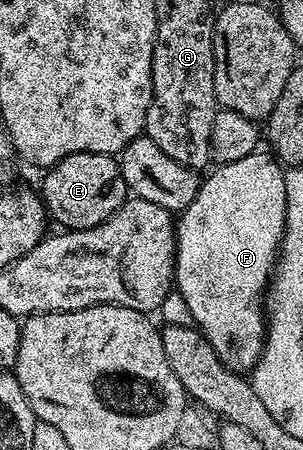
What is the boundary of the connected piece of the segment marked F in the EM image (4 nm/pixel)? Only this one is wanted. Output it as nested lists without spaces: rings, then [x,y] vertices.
[[[258,149],[251,152],[247,157],[239,157],[239,161],[222,163],[214,166],[212,170],[202,178],[199,193],[195,193],[195,201],[187,205],[187,209],[176,216],[175,226],[177,229],[177,274],[175,276],[176,294],[181,294],[181,299],[185,302],[185,307],[189,310],[189,315],[197,330],[205,334],[205,340],[213,346],[213,352],[223,361],[223,365],[230,371],[238,373],[252,372],[253,366],[259,361],[261,350],[265,348],[265,333],[267,330],[267,315],[263,310],[263,296],[266,294],[269,280],[273,274],[273,269],[281,249],[281,239],[285,236],[285,214],[287,213],[287,189],[285,188],[286,172],[282,164],[278,162],[272,154]]]

